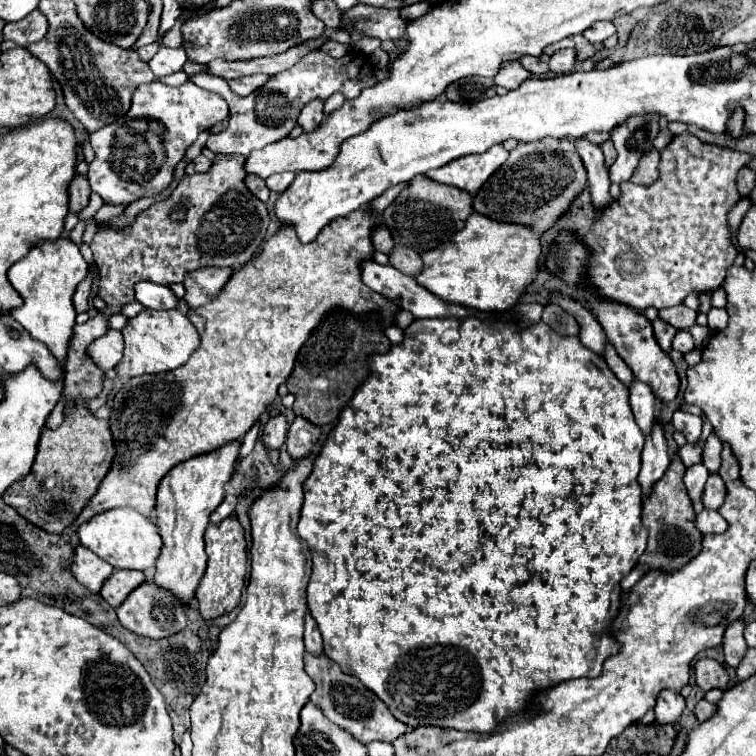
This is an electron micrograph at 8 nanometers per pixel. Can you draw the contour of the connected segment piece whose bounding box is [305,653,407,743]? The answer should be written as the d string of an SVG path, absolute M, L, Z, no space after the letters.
M305 653L305 671L315 681L315 691L311 695L311 701L323 709L327 719L347 729L361 743L395 741L395 737L401 737L403 733L407 733L407 725L397 721L387 709L387 705L379 701L379 697L375 697L375 693L371 693L357 677L343 673L341 667L329 657L325 655L311 657L309 653Z

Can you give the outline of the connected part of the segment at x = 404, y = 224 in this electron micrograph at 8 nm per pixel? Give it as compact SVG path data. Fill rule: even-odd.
M415 177L401 191L401 195L383 211L383 219L393 239L397 239L395 245L407 245L417 253L425 253L451 241L451 237L465 227L465 219L471 213L473 213L473 205L471 205L471 195L467 191L457 187L447 187L427 177Z

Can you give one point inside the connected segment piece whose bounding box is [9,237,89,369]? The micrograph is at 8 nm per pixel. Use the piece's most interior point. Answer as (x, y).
(46, 278)

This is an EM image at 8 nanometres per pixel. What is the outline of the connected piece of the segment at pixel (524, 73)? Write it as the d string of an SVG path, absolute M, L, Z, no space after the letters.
M505 61L495 77L495 85L505 87L505 89L515 89L517 85L521 85L521 81L529 79L531 73L527 69L523 69L523 65L519 61Z

